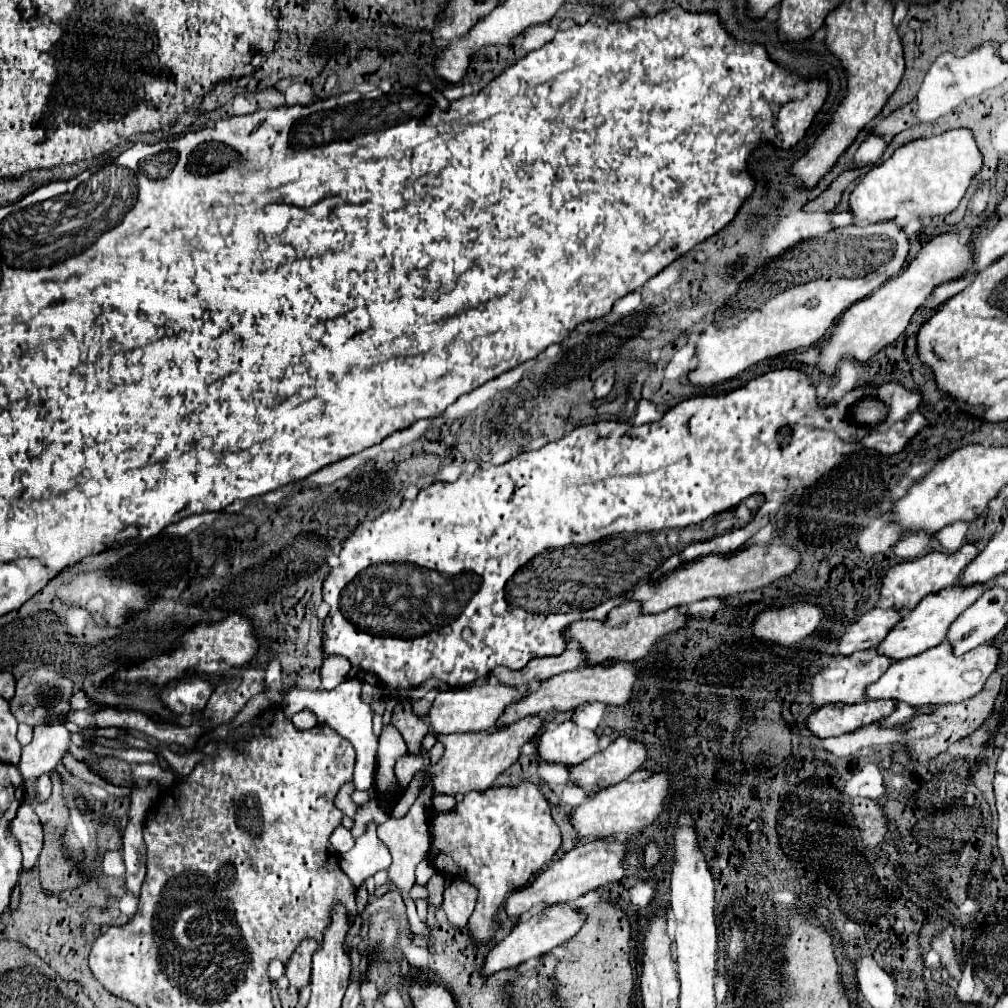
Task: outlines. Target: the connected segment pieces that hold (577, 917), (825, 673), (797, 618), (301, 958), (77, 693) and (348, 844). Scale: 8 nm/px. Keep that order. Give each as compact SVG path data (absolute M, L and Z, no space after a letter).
M569 904L547 906L541 914L535 914L527 920L521 920L503 942L499 942L497 946L491 948L491 952L487 954L487 960L483 964L483 974L489 976L489 974L495 974L505 968L515 968L521 962L527 962L539 954L553 950L555 946L565 944L569 938L573 938L583 928L585 920L587 920L587 916L575 906L569 906Z
M869 648L849 656L835 656L821 672L813 676L813 692L811 692L813 704L823 706L823 704L835 704L835 702L843 702L843 704L863 702L867 686L877 682L877 678L881 678L891 664L893 660L883 654L877 654L877 648Z
M795 602L781 608L767 608L751 622L751 632L759 642L777 642L791 648L811 636L825 620L825 610L813 602Z
M301 942L301 946L297 946L295 954L293 954L293 960L289 960L287 964L287 978L289 978L289 984L293 990L301 990L305 988L309 982L311 982L311 958L313 954L317 952L317 942Z
M75 690L70 705L73 710L87 710L91 706L91 702L89 702L89 698L83 690Z
M339 826L331 836L331 844L337 848L337 852L349 852L353 848L353 842L355 840L353 840L351 832L347 828L343 828L343 826Z

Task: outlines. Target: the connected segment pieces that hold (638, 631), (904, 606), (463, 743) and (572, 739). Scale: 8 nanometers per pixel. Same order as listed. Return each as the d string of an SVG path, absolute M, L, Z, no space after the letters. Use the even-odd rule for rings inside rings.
M629 600L617 606L617 610L611 610L605 622L597 622L597 620L573 622L573 626L569 626L569 640L581 644L581 648L587 654L587 664L601 664L607 660L635 662L647 656L659 638L679 632L681 628L687 626L687 622L689 616L683 614L679 608L669 608L657 614L645 614L639 600Z
M967 542L961 550L957 550L953 554L931 552L931 554L925 554L921 558L901 562L885 574L881 596L883 598L893 598L897 610L913 610L917 606L917 602L921 602L927 594L933 594L933 592L939 592L943 588L955 586L957 580L961 578L961 572L965 570L965 566L969 566L969 562L973 562L973 558L977 558L977 554L979 554L977 544Z
M527 716L489 734L447 734L439 738L445 744L445 754L431 770L435 774L433 790L441 794L467 794L471 790L491 788L493 780L503 774L513 762L517 762L521 748L537 736L541 726L541 716Z
M563 722L547 726L537 736L537 752L545 762L555 762L563 766L579 766L587 758L595 756L599 752L599 736L593 730L579 728L575 722Z

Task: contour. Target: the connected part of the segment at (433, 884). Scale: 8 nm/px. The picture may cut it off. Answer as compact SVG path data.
M434 874L428 881L427 890L428 890L428 901L436 909L439 908L443 901L443 892L445 889L445 878L441 874Z

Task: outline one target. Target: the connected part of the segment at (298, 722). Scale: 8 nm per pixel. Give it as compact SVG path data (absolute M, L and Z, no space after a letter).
M301 710L297 712L293 718L291 718L293 726L299 728L299 730L309 730L313 726L317 726L317 718L313 718L313 712L311 710Z

